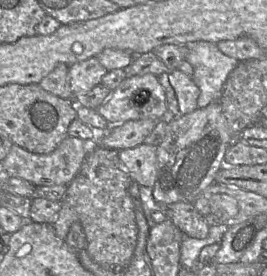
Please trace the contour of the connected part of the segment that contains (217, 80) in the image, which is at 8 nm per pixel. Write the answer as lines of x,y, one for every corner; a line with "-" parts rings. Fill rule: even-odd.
190,42
185,46
185,60
193,66
192,78
200,89
197,105
205,108
218,101
229,74
239,61
223,54
212,42

